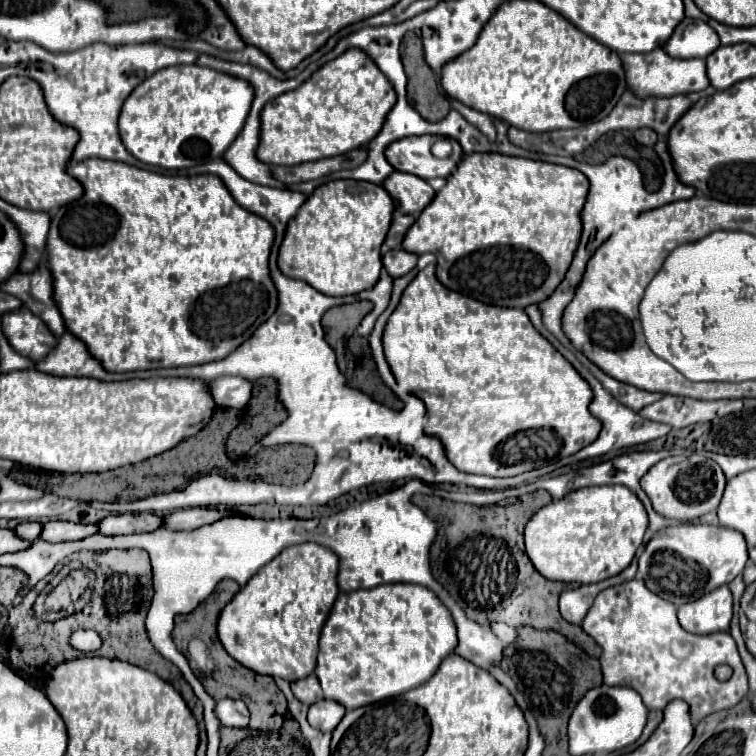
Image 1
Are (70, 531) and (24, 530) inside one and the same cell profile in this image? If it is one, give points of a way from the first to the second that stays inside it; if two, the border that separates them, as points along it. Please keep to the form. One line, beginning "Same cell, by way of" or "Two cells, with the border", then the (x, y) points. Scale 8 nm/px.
Two cells, with the border (38, 539), (38, 535), (41, 533), (42, 530), (42, 522)

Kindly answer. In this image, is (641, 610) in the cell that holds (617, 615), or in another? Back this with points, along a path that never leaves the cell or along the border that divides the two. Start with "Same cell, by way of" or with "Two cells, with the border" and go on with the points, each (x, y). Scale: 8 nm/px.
Same cell, by way of (629, 613)

